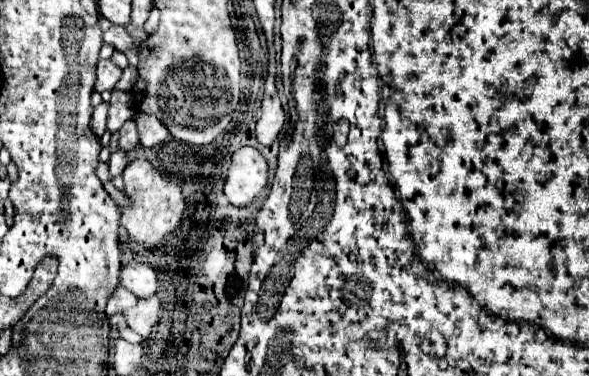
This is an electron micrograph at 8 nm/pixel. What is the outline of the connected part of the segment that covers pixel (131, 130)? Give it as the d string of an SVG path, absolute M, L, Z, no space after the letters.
M133 119L125 121L125 125L119 129L121 139L119 139L119 147L125 151L131 151L139 145L139 133L137 133L137 125Z

